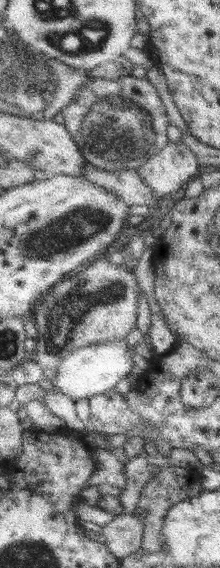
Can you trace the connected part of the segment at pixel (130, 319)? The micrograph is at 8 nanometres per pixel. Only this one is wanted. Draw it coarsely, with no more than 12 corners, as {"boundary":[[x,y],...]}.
{"boundary":[[107,256],[58,283],[34,313],[44,384],[67,354],[126,340],[135,273]]}

